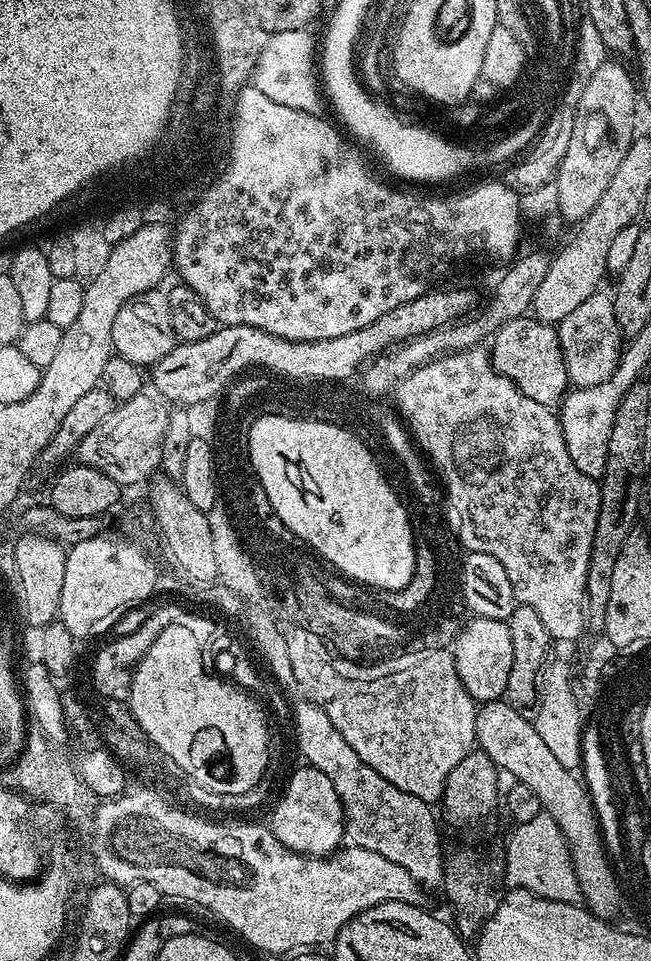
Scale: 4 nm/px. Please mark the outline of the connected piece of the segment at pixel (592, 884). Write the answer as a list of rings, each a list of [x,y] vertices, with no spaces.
[[[503,699],[479,705],[476,714],[476,742],[479,751],[485,752],[501,773],[508,775],[509,772],[515,783],[525,784],[534,790],[543,811],[554,818],[554,822],[558,822],[572,855],[580,893],[583,900],[592,901],[594,914],[601,918],[617,915],[618,910],[614,906],[616,890],[611,884],[616,876],[614,866],[612,868],[614,864],[605,851],[599,818],[596,817],[595,808],[581,777],[575,771],[566,770],[566,766],[558,762],[546,742],[542,742],[535,723],[529,717],[518,714],[518,710],[514,710],[514,706]]]

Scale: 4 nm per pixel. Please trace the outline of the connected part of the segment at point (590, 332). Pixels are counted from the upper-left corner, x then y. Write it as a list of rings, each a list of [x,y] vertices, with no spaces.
[[[607,291],[596,292],[590,298],[586,298],[586,302],[582,302],[582,306],[578,306],[571,314],[566,314],[566,318],[558,325],[558,331],[562,358],[566,362],[566,374],[571,385],[577,388],[598,386],[598,382],[606,382],[610,378],[610,374],[614,374],[614,370],[620,364],[622,333],[618,326],[618,318],[614,316],[614,302]]]

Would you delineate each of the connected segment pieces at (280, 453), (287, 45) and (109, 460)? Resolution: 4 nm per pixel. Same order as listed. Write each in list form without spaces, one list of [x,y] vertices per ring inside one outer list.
[[[269,414],[257,415],[255,419],[258,427],[252,428],[254,466],[260,468],[261,485],[285,527],[304,540],[317,557],[329,560],[337,573],[350,580],[372,590],[398,591],[406,587],[415,570],[409,509],[404,508],[388,485],[389,477],[382,473],[377,457],[368,453],[369,445],[355,431],[326,421]]]
[[[305,29],[275,31],[265,44],[264,52],[257,62],[254,87],[262,90],[266,98],[290,106],[292,110],[319,113],[322,100],[322,80],[318,75],[318,40]]]
[[[141,394],[117,403],[112,413],[82,438],[74,453],[75,459],[94,470],[102,470],[106,478],[121,486],[140,484],[144,479],[155,477],[162,458],[162,438],[169,422],[169,409],[155,395],[148,395]]]

